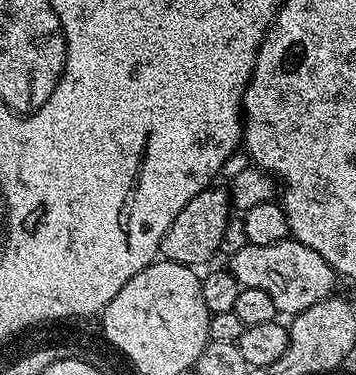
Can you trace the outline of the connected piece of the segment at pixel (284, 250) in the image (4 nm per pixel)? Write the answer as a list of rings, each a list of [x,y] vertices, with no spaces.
[[[288,238],[273,245],[247,244],[230,255],[227,268],[243,288],[259,288],[271,296],[280,315],[292,316],[311,308],[334,293],[336,271],[314,249]]]

